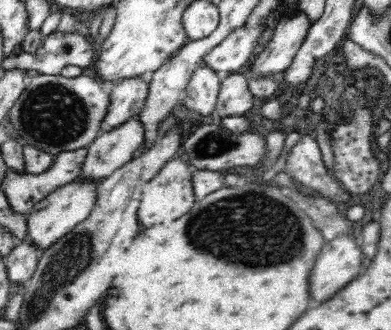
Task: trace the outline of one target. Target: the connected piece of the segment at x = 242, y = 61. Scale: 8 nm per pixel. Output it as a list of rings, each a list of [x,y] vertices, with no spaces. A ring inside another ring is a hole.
[[[256,23],[252,27],[248,27],[246,24],[240,26],[218,47],[214,47],[213,51],[202,59],[202,63],[217,74],[219,81],[224,80],[228,75],[252,61],[254,57],[252,51],[254,52],[258,37],[264,27],[265,25],[262,23]]]

